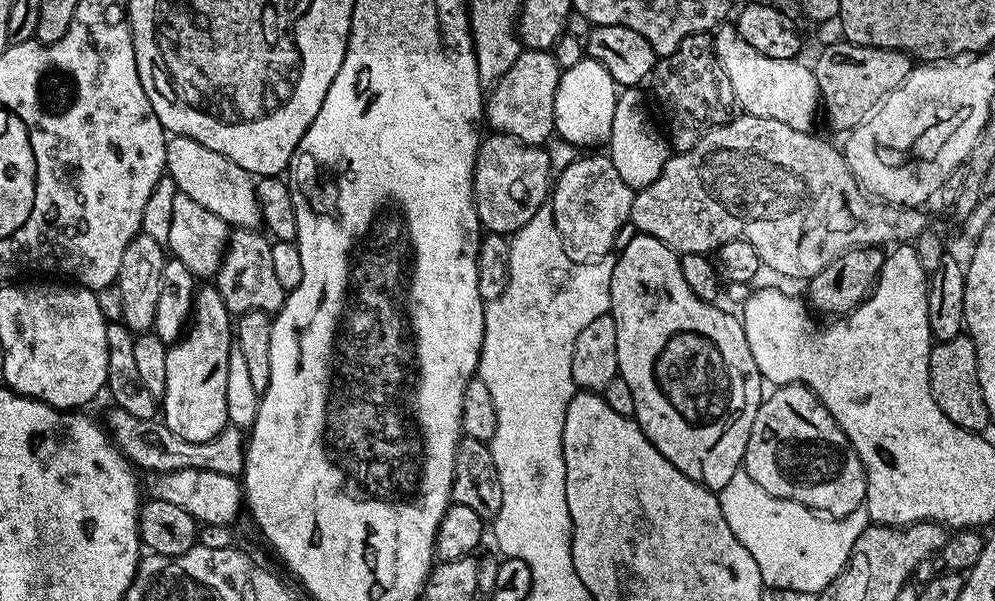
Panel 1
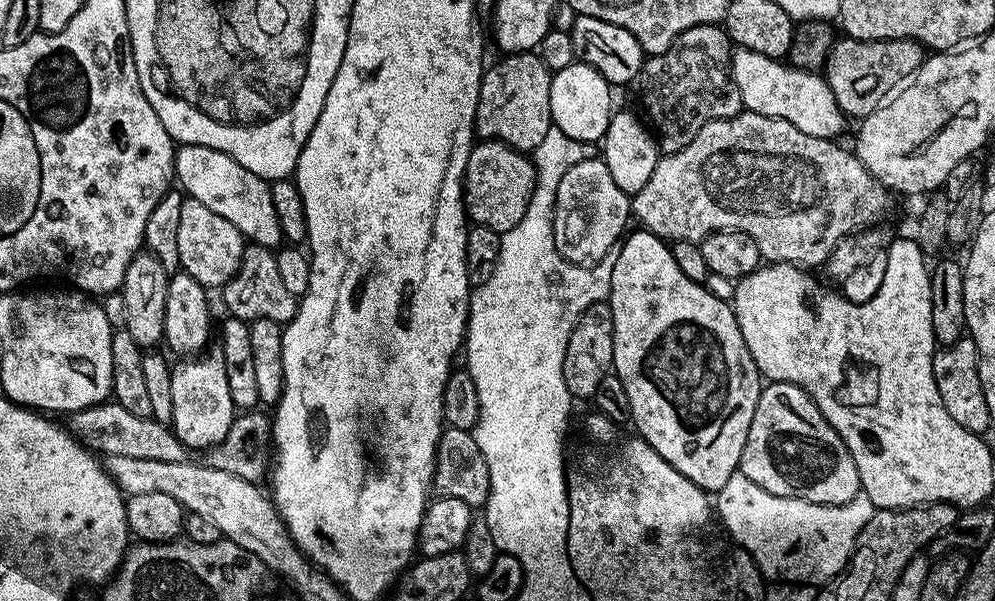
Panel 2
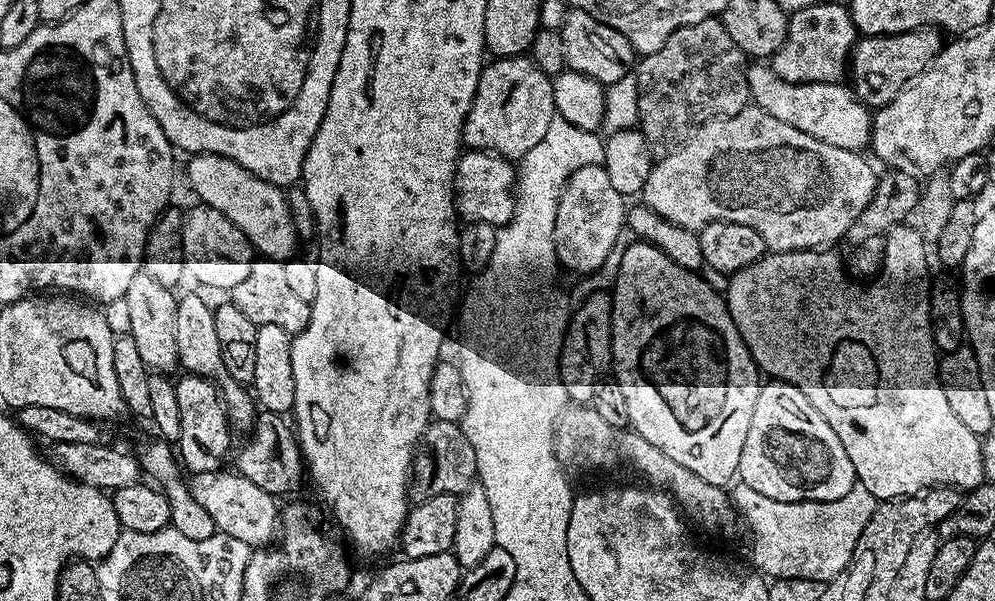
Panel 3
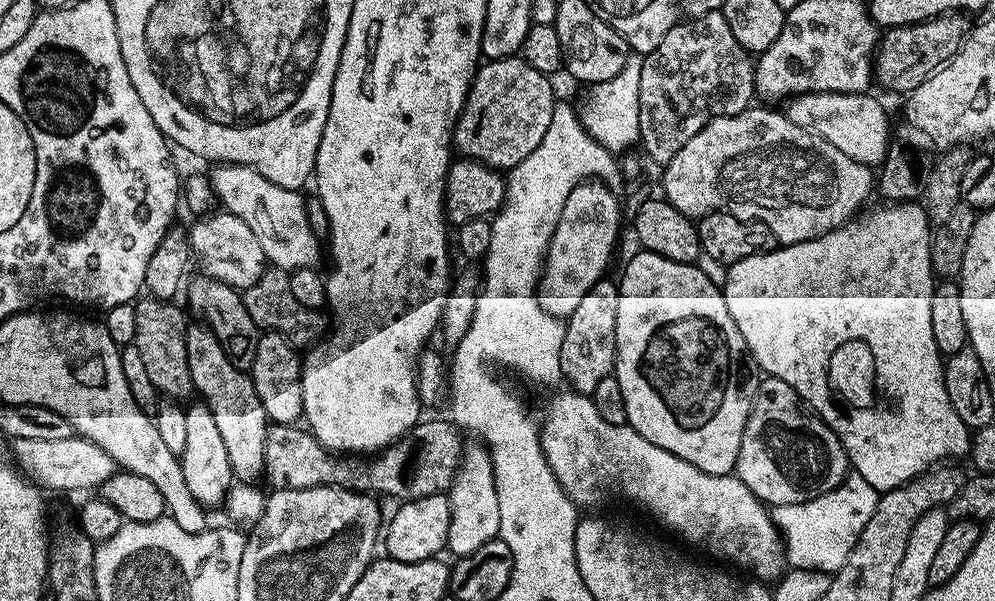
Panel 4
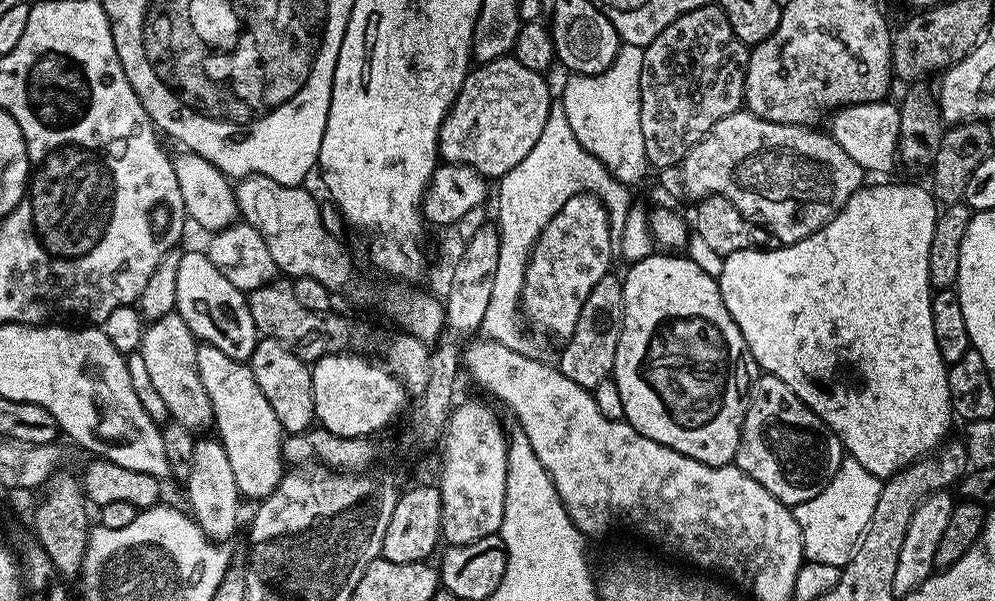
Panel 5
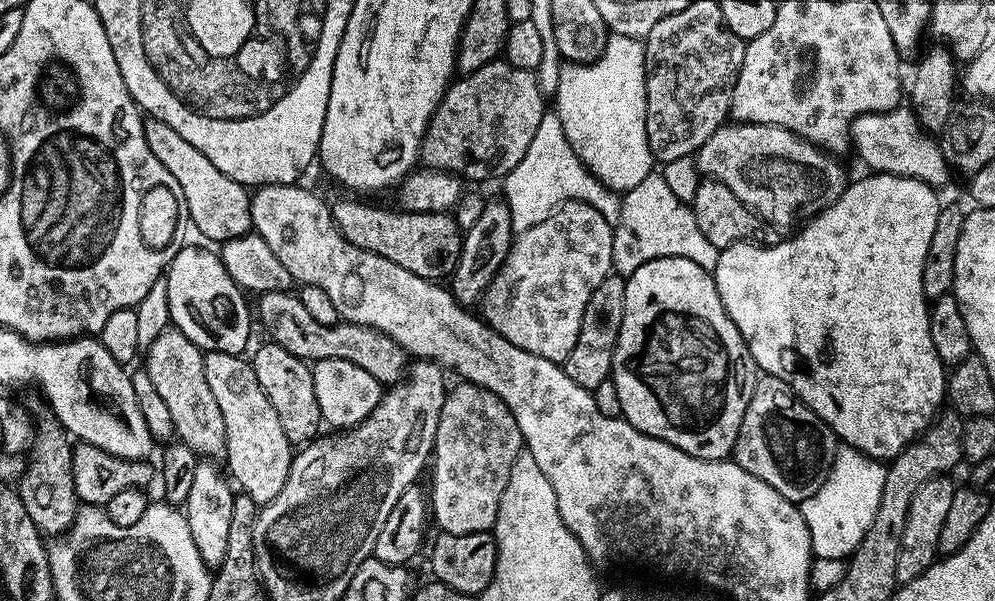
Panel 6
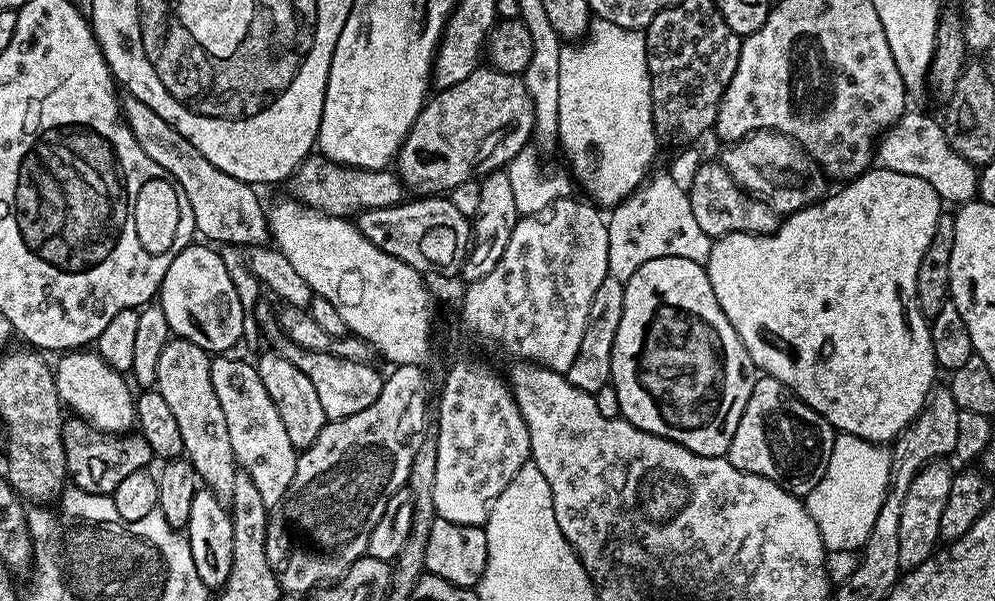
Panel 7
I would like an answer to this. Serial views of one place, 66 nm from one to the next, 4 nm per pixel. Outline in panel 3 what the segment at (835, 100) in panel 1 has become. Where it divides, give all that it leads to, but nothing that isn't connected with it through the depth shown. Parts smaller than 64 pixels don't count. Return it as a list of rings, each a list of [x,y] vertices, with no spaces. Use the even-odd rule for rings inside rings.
[[[919,28],[889,36],[861,35],[850,53],[850,87],[856,99],[872,110],[888,104],[901,88],[918,79],[930,67],[945,43],[945,37],[938,28]]]

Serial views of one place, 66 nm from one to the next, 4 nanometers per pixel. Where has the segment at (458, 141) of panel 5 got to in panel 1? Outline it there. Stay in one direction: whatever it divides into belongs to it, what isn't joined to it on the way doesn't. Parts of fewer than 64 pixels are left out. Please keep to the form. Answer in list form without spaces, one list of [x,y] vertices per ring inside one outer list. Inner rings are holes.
[[[533,48],[521,51],[514,66],[510,66],[510,70],[506,70],[506,74],[502,74],[502,78],[491,85],[490,91],[487,93],[483,115],[487,127],[489,124],[492,127],[489,129],[493,133],[501,136],[512,136],[524,144],[547,145],[553,139],[556,131],[554,126],[554,94],[558,90],[561,71],[551,51],[539,52]]]

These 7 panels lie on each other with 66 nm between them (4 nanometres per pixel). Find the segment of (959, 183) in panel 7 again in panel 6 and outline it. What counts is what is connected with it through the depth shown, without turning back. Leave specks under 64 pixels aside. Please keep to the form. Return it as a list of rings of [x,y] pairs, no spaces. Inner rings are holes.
[[[911,107],[891,108],[888,112],[862,114],[852,121],[850,144],[869,164],[873,173],[885,172],[895,176],[909,176],[926,182],[934,189],[943,189],[950,169],[939,143],[921,128]]]

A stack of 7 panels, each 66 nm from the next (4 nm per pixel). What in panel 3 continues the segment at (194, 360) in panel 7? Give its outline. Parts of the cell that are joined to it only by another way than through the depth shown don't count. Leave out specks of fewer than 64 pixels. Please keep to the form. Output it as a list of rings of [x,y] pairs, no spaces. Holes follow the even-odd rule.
[[[143,270],[134,278],[134,282],[130,282],[130,290],[126,290],[124,295],[123,300],[127,302],[130,313],[128,335],[134,338],[149,373],[172,374],[177,371],[180,362],[177,345],[177,299],[177,293],[173,289],[162,286],[162,282]]]

